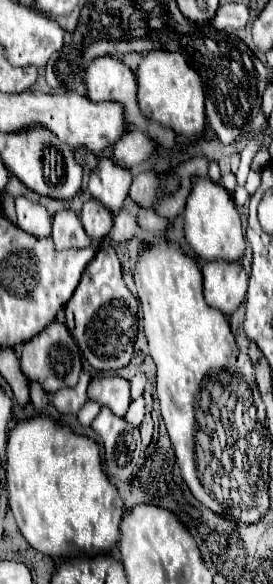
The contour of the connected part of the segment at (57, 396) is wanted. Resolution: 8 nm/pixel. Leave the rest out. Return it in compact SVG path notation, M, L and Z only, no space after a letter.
M83 372L79 382L73 388L61 388L53 394L53 404L63 414L77 414L79 408L87 402L87 384L91 380L89 372Z

